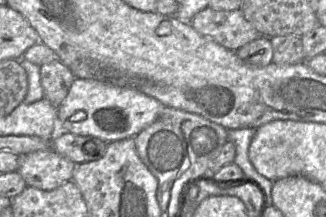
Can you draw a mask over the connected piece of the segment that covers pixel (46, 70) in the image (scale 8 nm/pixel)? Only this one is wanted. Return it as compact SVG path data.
M56 59L40 66L40 76L44 97L58 108L76 79L75 75L66 65Z

